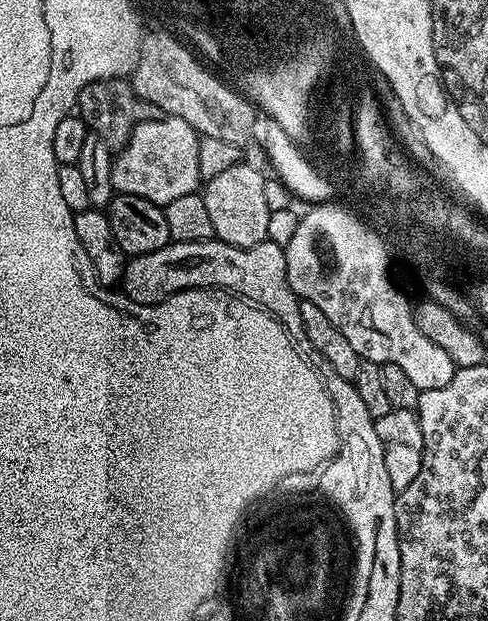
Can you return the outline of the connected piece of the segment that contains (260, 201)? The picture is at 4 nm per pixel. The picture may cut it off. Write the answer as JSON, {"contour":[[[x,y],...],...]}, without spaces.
{"contour":[[[243,162],[205,181],[201,189],[204,206],[212,222],[215,237],[237,248],[251,248],[267,240],[268,220],[272,211],[266,180],[258,168]]]}

